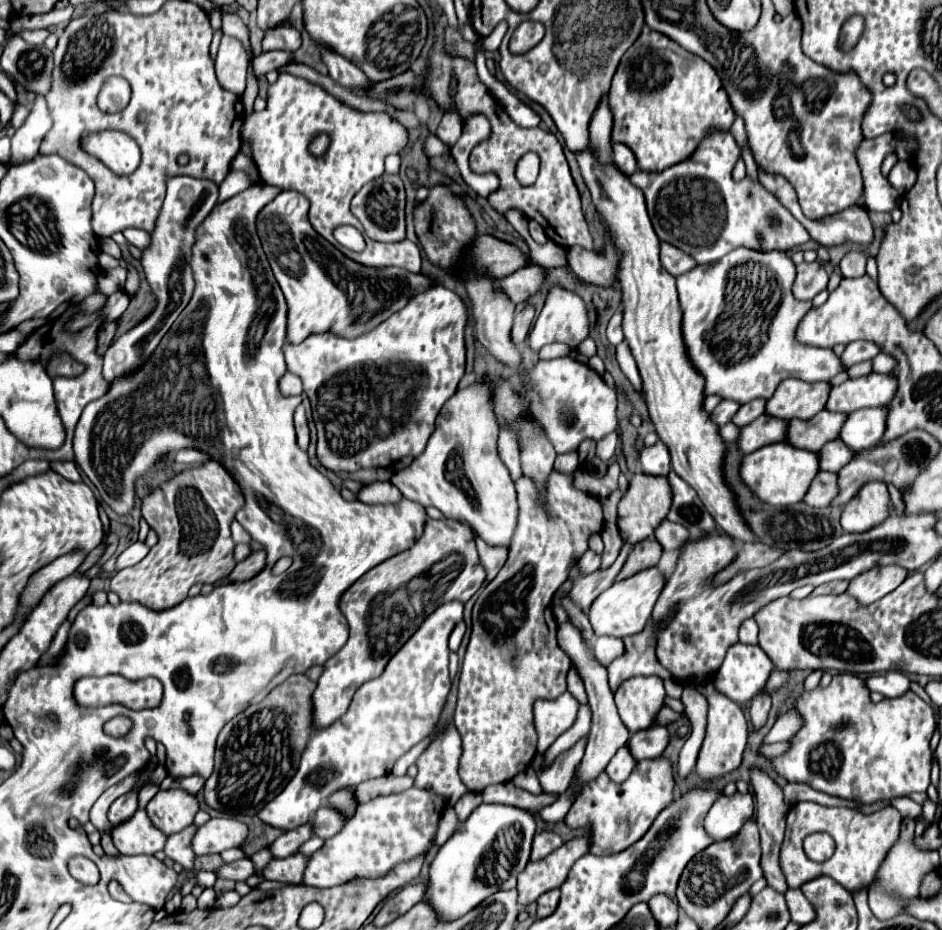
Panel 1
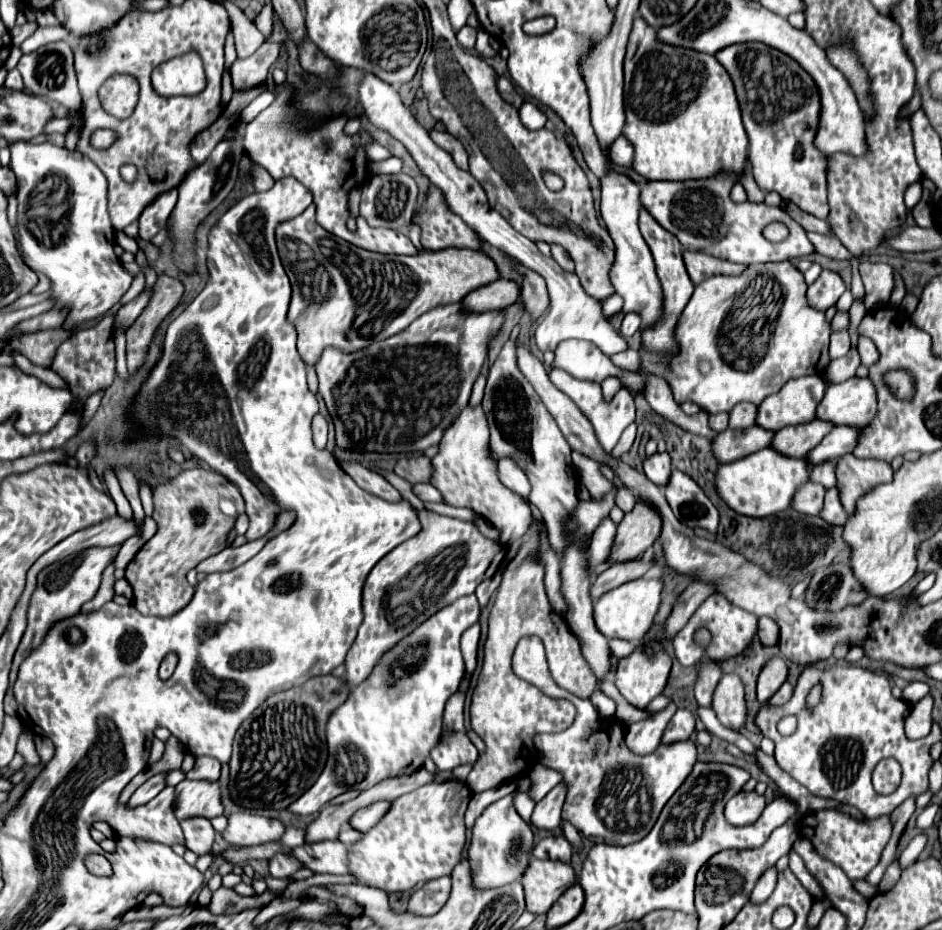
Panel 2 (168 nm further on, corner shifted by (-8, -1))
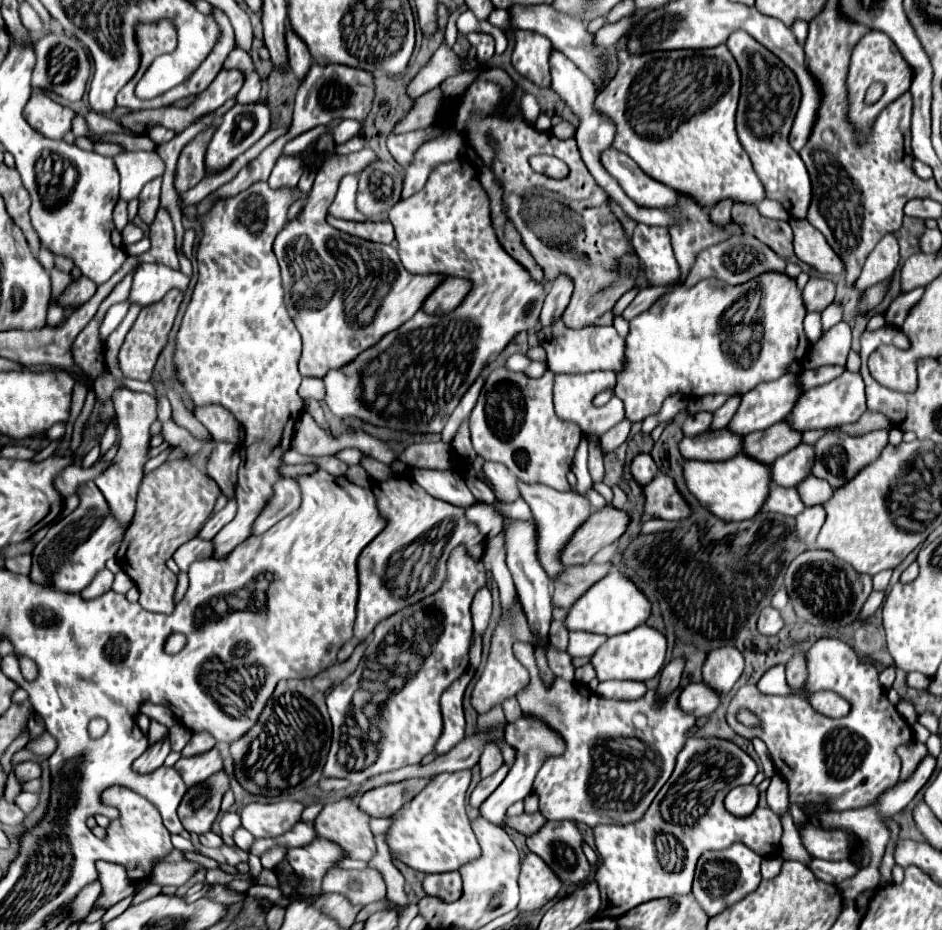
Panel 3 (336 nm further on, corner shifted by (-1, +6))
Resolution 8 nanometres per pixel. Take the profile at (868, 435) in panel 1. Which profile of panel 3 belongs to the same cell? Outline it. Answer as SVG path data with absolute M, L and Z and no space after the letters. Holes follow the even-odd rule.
M802 442L788 454L774 460L772 482L778 486L796 486L806 476L810 476L812 466L814 466L814 446Z

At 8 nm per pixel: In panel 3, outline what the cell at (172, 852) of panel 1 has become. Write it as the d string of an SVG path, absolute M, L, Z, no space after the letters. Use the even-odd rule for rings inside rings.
M218 772L206 782L190 788L184 794L178 808L182 826L194 834L208 832L218 816L220 800L226 790L228 790L228 776L224 772Z

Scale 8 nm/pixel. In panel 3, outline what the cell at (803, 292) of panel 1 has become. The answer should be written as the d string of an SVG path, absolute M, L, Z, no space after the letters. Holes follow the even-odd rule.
M812 276L802 290L802 298L808 312L814 312L814 310L822 312L834 300L834 294L836 294L836 284L818 276Z

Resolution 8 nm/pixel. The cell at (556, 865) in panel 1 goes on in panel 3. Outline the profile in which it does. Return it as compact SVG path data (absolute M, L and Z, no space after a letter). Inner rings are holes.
M528 852L522 860L520 870L520 904L518 910L538 910L546 902L554 900L558 894L562 880L542 864L540 856L534 856L534 852Z

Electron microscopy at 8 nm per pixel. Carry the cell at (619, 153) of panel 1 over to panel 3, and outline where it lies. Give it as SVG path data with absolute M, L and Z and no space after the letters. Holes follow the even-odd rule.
M552 50L552 58L550 58L550 68L552 68L552 90L556 94L560 94L560 98L566 102L566 106L574 112L574 116L578 118L578 130L576 130L576 142L578 142L578 150L582 154L582 160L584 164L588 166L591 175L599 186L601 186L609 195L609 197L618 202L622 206L622 210L636 222L644 222L644 224L652 224L652 226L668 226L672 220L662 212L662 210L656 210L656 208L642 208L642 206L636 206L634 202L625 194L620 188L618 183L601 164L600 152L610 148L612 142L614 142L614 122L608 118L608 116L602 116L602 112L598 112L594 108L594 100L596 100L596 90L592 86L592 82L576 68L574 62L570 62L564 54Z

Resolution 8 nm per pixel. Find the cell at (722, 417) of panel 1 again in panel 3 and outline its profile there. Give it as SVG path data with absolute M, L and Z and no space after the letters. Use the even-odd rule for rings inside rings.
M698 412L694 416L688 416L682 424L684 436L698 436L702 432L706 432L712 424L712 412Z

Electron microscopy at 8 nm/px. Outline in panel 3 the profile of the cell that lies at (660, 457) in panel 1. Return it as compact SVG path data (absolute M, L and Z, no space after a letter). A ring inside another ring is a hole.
M638 454L630 464L630 472L640 484L648 484L656 476L658 466L654 464L654 458L650 454Z

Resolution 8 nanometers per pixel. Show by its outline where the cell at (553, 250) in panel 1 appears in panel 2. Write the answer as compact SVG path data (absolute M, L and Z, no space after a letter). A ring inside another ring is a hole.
M611 295L611 297L603 303L603 313L605 313L607 319L613 317L613 315L617 315L621 309L623 309L623 299L621 299L619 295Z

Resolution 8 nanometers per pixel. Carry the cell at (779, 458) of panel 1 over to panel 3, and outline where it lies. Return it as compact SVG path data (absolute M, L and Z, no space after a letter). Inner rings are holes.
M744 452L736 454L730 460L722 462L700 462L688 460L684 464L684 478L690 492L704 504L714 516L734 522L734 520L750 520L762 508L762 500L766 500L770 492L770 464L758 464L758 460L750 460Z

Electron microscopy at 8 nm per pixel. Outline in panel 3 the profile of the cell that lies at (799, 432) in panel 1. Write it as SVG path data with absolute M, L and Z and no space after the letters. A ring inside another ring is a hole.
M778 422L762 432L744 436L744 452L764 464L772 464L778 456L786 454L802 442L802 434L790 428L788 422Z

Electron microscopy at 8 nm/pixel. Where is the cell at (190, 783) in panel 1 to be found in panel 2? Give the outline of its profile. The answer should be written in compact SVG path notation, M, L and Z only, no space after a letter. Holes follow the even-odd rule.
M199 757L195 761L195 767L187 773L187 779L205 779L205 781L217 781L221 775L221 763L217 763L211 757Z

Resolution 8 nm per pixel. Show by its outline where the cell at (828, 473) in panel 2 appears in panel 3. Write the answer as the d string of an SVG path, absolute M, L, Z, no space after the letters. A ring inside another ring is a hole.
M808 476L806 480L802 480L802 484L796 486L800 492L800 498L806 506L816 506L822 504L826 500L830 500L830 496L834 494L832 486L826 480L818 480L816 476Z

